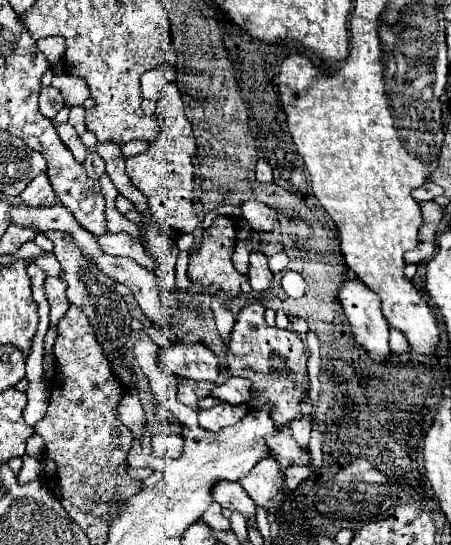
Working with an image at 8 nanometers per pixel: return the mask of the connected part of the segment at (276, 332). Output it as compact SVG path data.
M255 301L245 305L231 329L227 345L227 371L229 375L247 377L253 383L251 397L255 405L273 405L271 419L275 427L287 427L291 421L303 417L301 405L309 391L307 375L307 351L301 337L295 331L269 327L263 319L265 307Z

